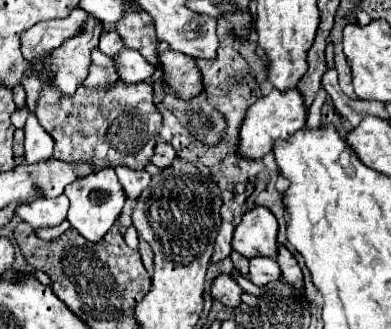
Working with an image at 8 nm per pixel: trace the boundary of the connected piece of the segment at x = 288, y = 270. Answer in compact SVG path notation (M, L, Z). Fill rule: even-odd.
M279 245L277 263L279 263L279 267L281 267L283 279L285 279L291 287L303 291L303 289L305 289L305 287L303 287L303 273L301 273L301 269L299 269L295 257L285 249L285 245Z

